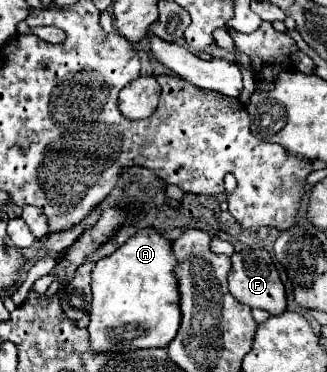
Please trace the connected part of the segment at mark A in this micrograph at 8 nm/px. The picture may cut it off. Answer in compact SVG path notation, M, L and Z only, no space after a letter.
M140 230L114 254L100 258L92 270L92 308L90 308L90 350L100 352L120 352L120 350L144 350L144 348L164 348L174 340L180 326L178 310L178 286L174 278L174 254L170 242L162 238L156 230Z

